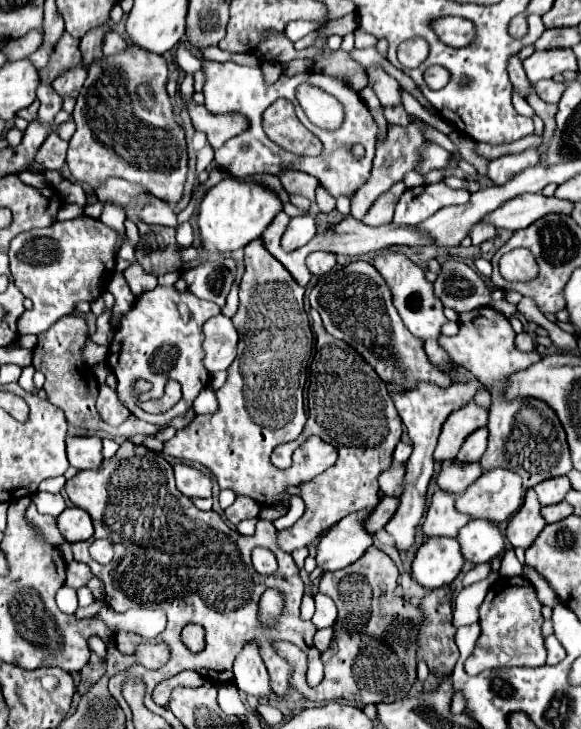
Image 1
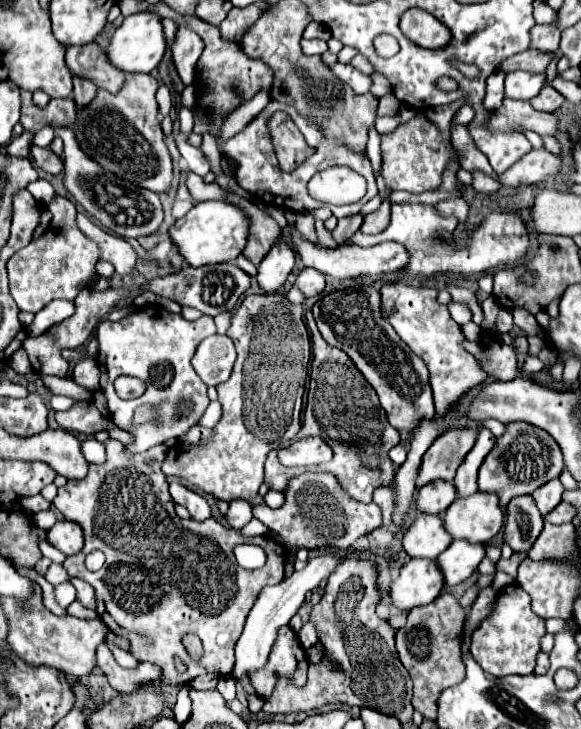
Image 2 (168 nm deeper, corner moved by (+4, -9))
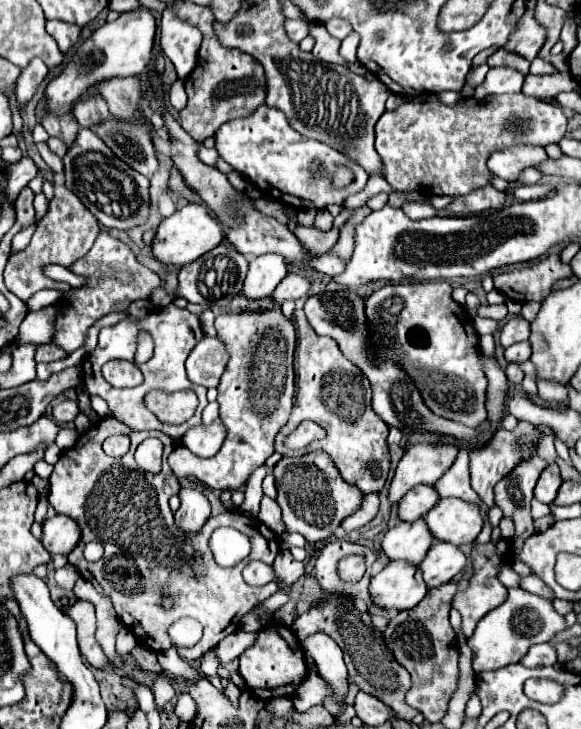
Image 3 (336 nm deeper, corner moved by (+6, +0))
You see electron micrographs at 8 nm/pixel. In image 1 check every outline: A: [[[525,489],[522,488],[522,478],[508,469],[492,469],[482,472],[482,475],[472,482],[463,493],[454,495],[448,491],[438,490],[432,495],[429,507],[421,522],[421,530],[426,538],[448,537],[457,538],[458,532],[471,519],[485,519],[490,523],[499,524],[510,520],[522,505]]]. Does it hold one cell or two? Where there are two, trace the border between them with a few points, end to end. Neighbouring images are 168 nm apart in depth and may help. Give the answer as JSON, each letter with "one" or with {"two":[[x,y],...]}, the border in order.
{"A":{"two":[[455,495],[455,508],[471,518]]}}

